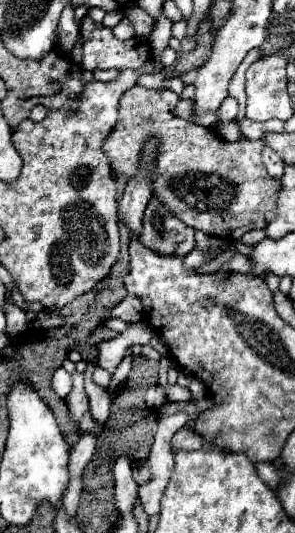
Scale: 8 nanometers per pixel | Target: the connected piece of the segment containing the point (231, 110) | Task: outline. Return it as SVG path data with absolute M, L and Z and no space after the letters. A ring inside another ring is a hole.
M227 97L217 113L217 123L227 123L227 121L235 121L237 117L237 111L239 111L239 103L235 97Z

